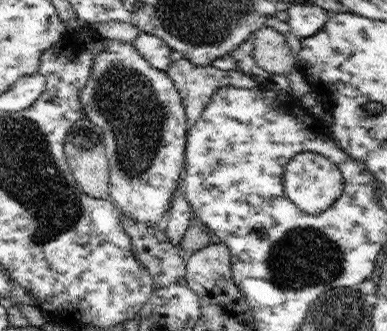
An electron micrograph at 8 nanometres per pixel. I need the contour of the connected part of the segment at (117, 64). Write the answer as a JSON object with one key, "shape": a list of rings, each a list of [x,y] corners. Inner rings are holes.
{"shape":[[[110,40],[107,42],[109,46],[104,51],[98,53],[92,64],[92,72],[88,78],[87,84],[81,88],[79,95],[80,103],[82,104],[85,117],[87,117],[96,127],[101,129],[105,143],[105,152],[109,161],[109,195],[111,199],[121,208],[121,211],[128,217],[131,217],[138,224],[156,225],[159,226],[164,214],[170,209],[171,201],[175,191],[179,189],[179,181],[181,181],[181,172],[185,167],[185,151],[187,144],[187,115],[185,107],[180,97],[180,92],[176,89],[170,77],[166,72],[160,71],[152,67],[139,53],[133,43],[124,43],[119,40]]]}

